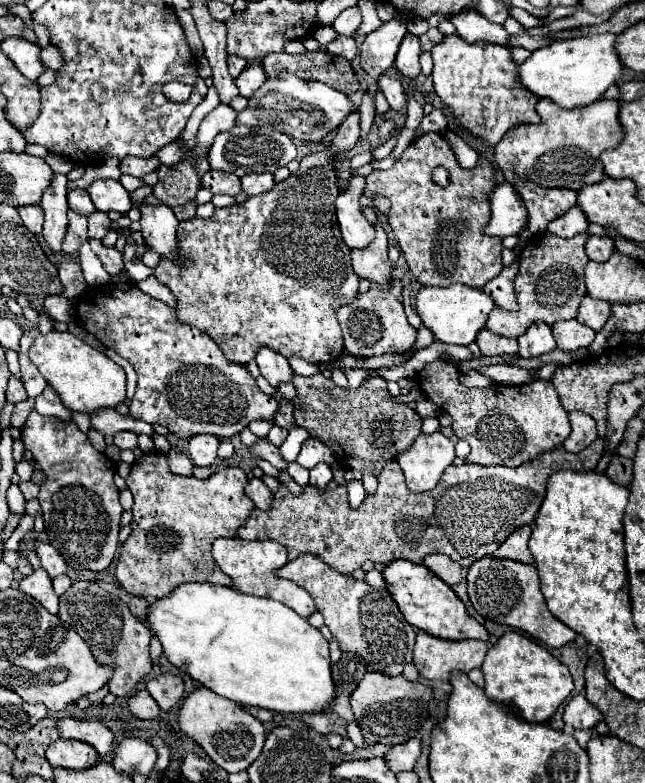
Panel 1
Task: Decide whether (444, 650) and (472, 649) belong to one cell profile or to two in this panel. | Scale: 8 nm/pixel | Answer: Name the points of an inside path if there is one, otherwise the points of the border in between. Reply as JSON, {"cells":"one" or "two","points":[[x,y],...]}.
{"cells":"one","points":[[458,652]]}

